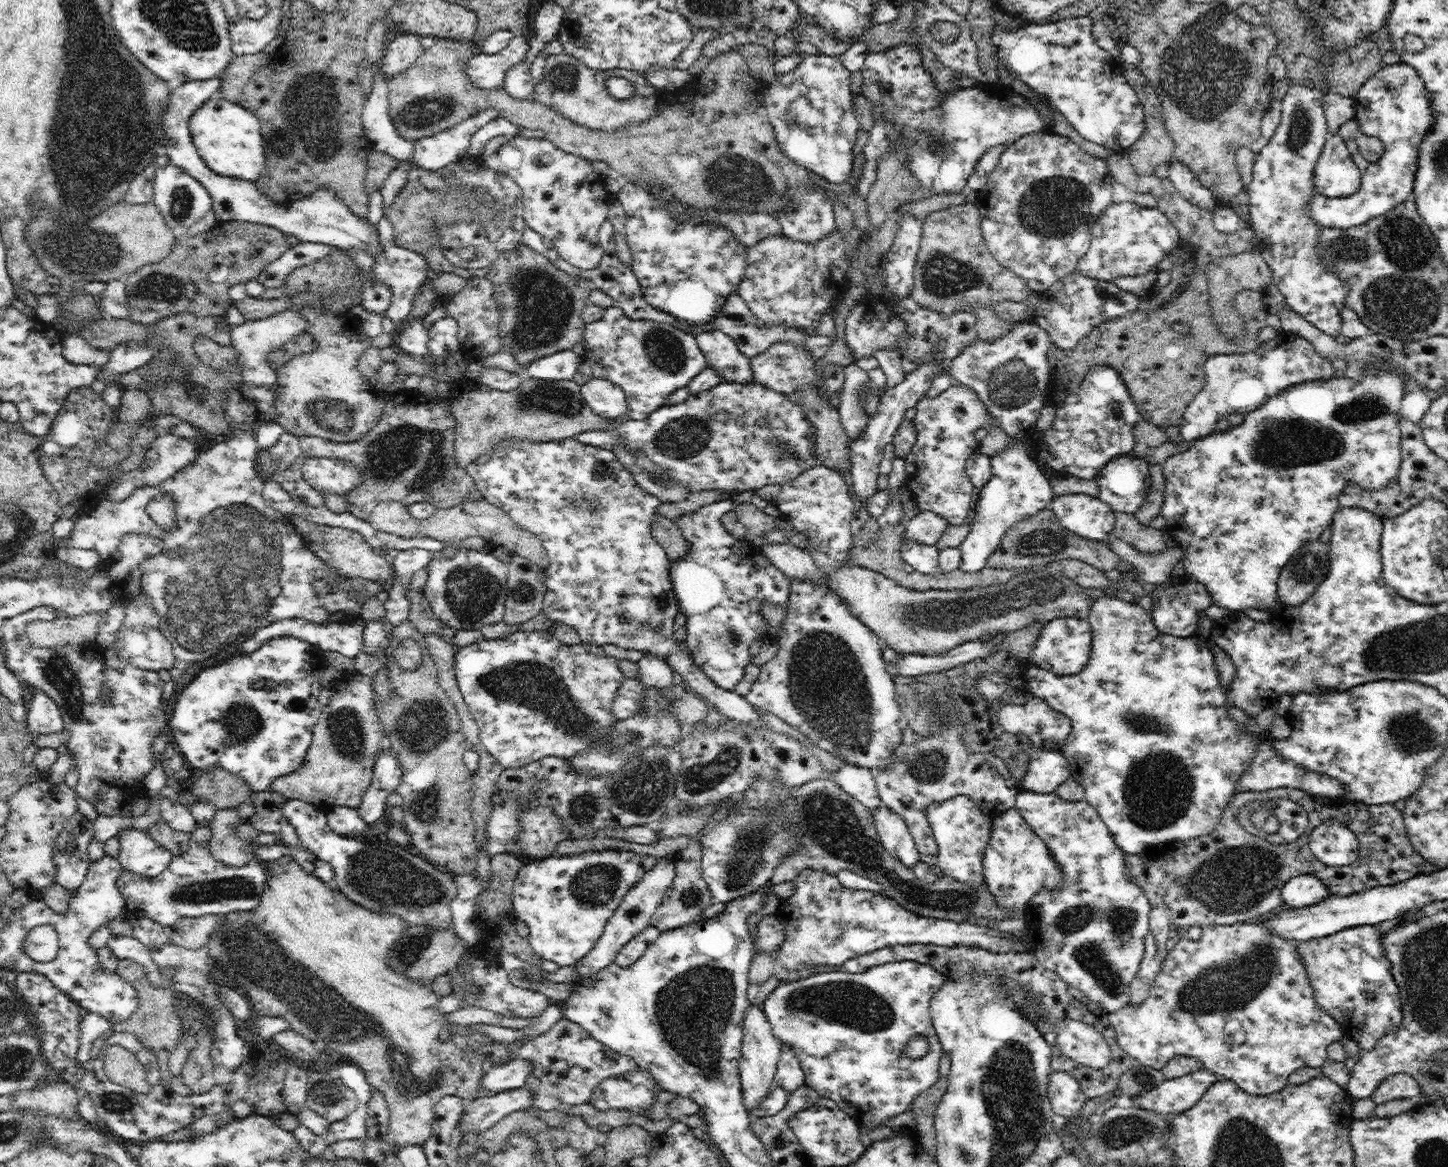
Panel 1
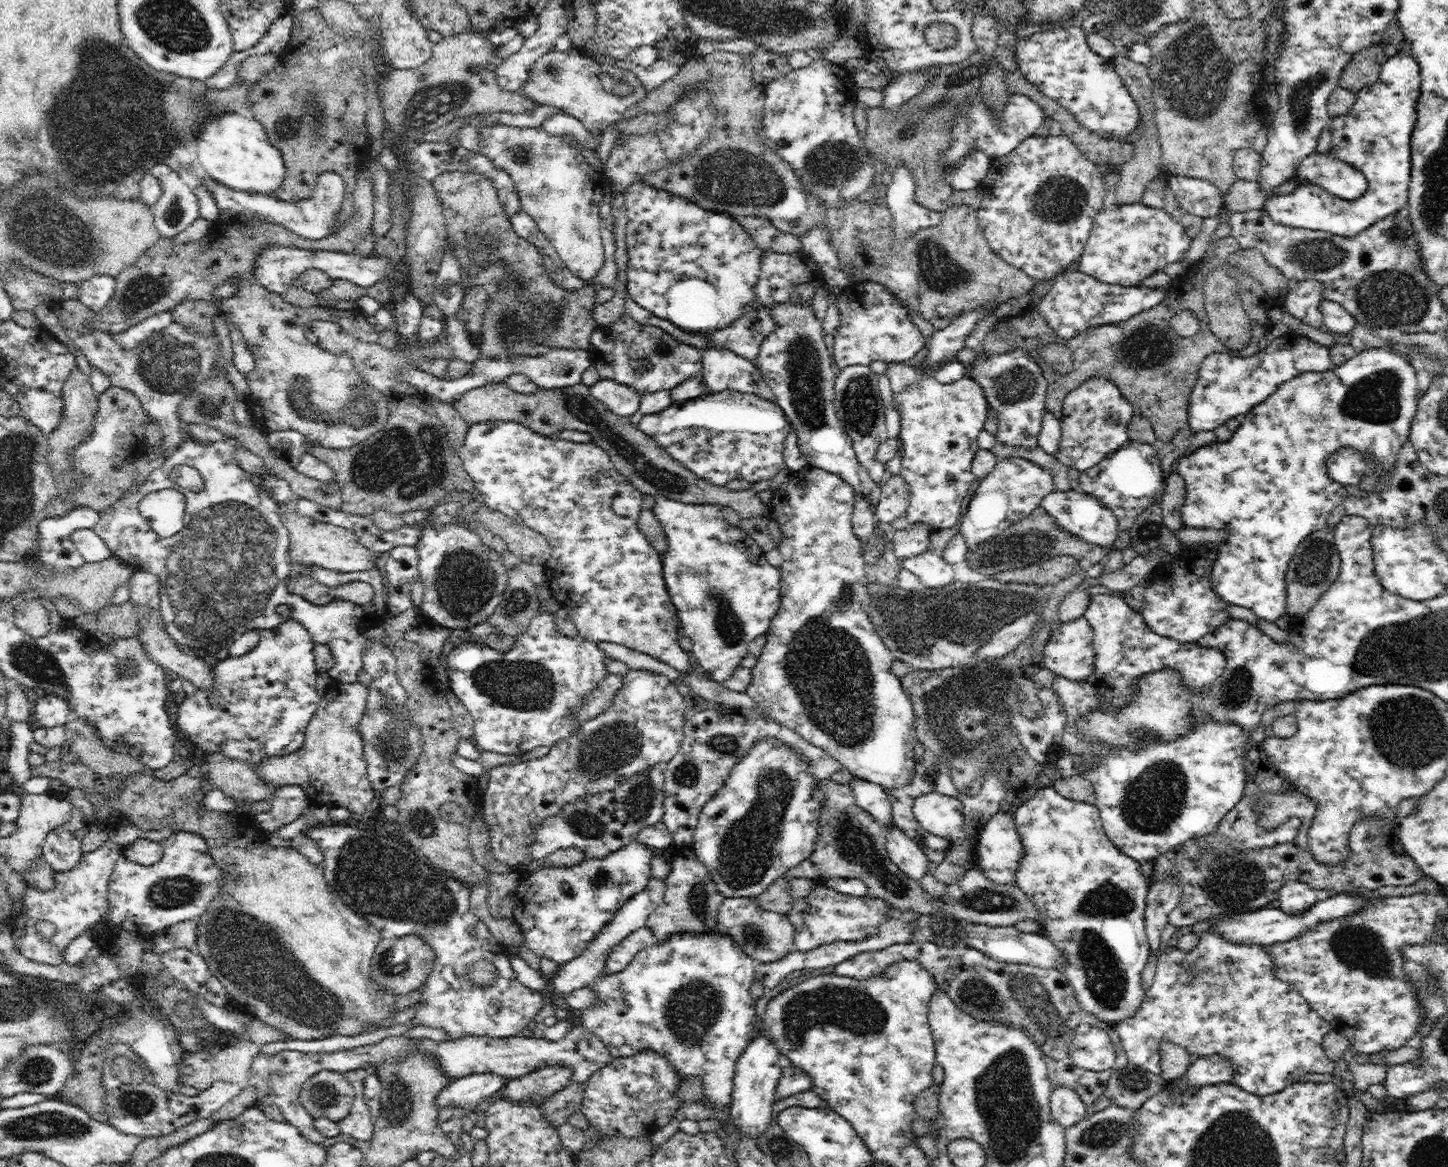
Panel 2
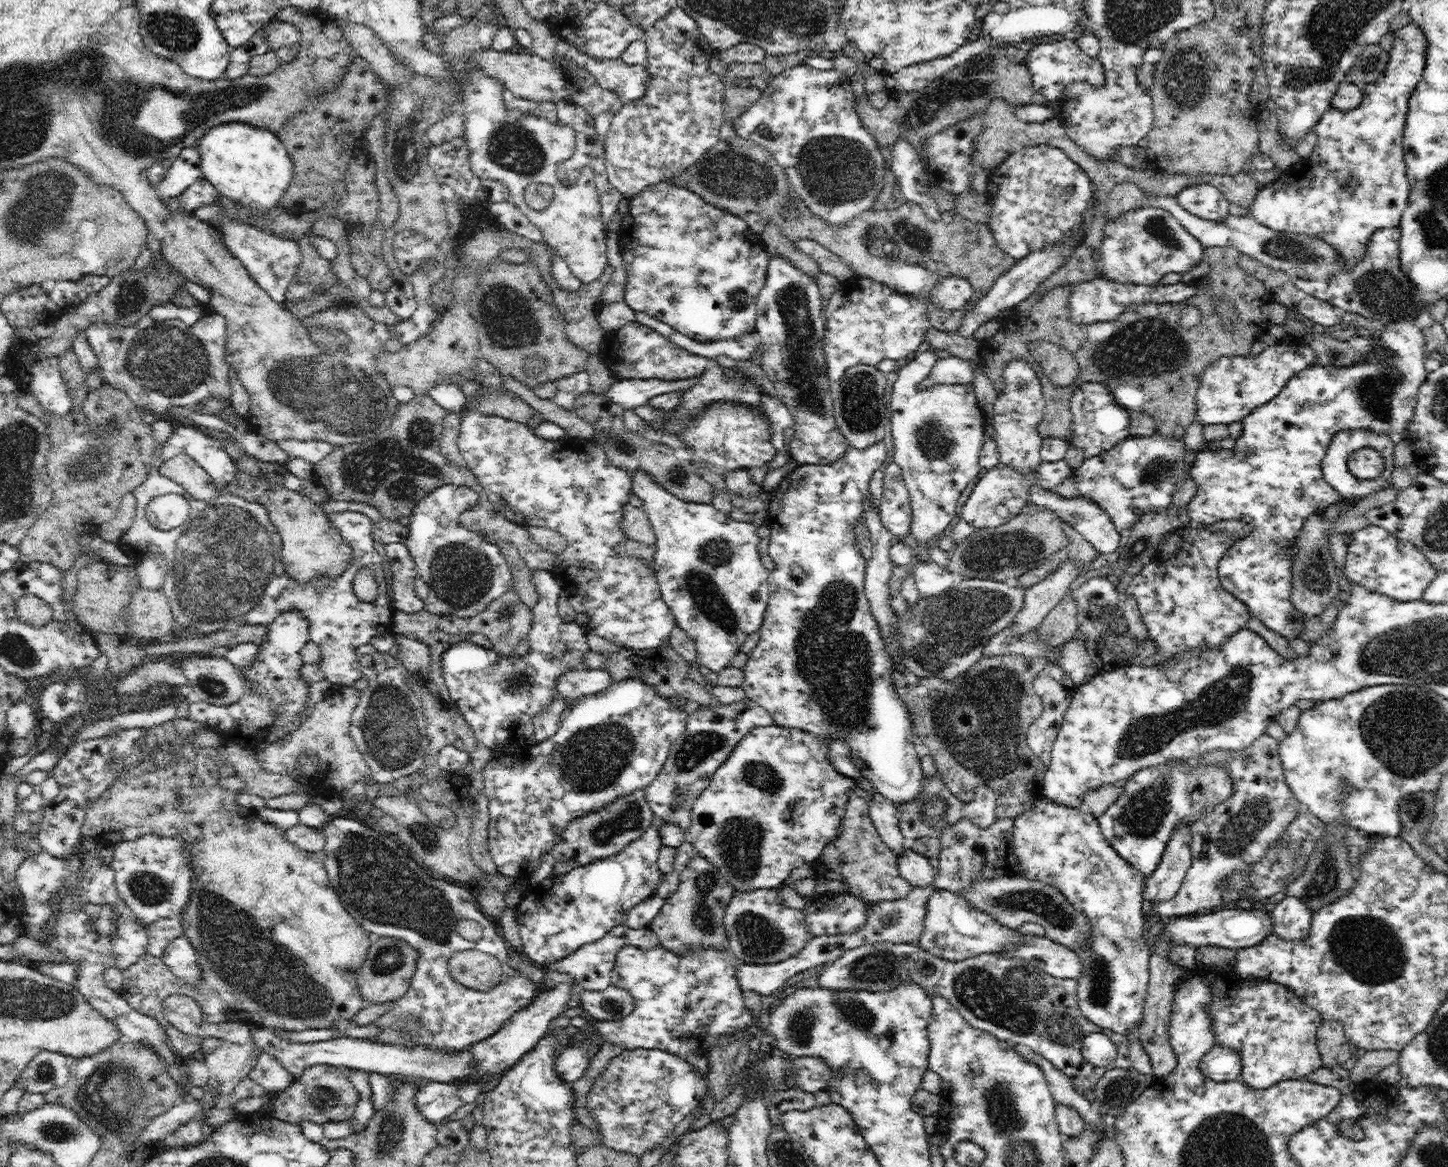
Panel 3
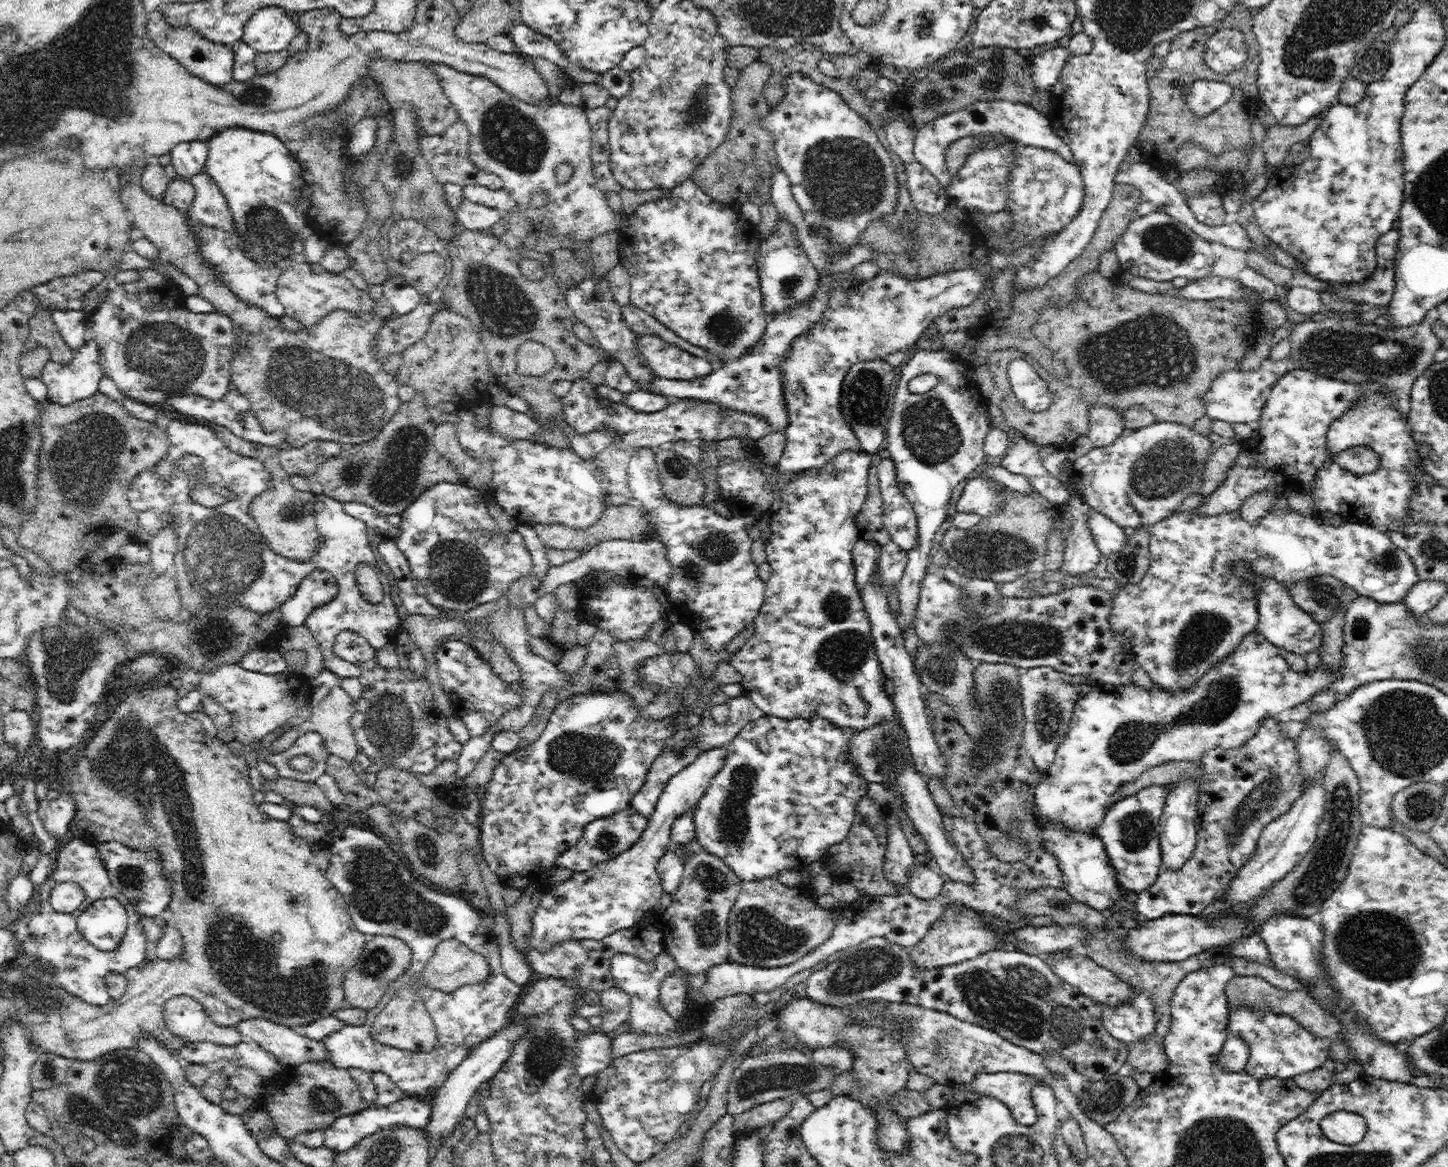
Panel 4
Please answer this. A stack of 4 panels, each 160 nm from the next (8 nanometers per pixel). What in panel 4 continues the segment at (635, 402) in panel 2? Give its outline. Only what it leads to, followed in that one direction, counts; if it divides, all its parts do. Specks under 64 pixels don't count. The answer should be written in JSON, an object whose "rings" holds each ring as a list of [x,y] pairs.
{"rings":[[[827,270],[818,272],[818,286],[814,298],[810,302],[796,304],[790,310],[776,312],[767,320],[761,341],[757,342],[751,353],[742,355],[738,360],[724,361],[717,364],[714,372],[698,379],[668,379],[656,377],[649,386],[649,391],[671,399],[691,399],[713,402],[714,404],[740,412],[756,415],[770,424],[771,430],[784,431],[789,423],[787,407],[784,407],[784,391],[782,391],[781,364],[789,353],[790,344],[796,336],[806,333],[815,322],[820,320],[823,312],[829,307],[828,301],[836,280]]]}

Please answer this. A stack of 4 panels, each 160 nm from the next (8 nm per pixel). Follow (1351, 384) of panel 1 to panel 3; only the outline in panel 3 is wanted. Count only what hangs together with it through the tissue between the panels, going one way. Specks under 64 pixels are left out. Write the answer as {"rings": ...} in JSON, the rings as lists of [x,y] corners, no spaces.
{"rings":[[[1418,316],[1398,318],[1386,325],[1381,334],[1381,349],[1370,353],[1364,364],[1335,368],[1334,366],[1313,365],[1300,370],[1289,378],[1282,390],[1266,404],[1252,409],[1243,416],[1243,431],[1230,450],[1210,449],[1204,446],[1191,463],[1189,476],[1197,482],[1194,498],[1185,507],[1187,517],[1195,525],[1214,524],[1219,520],[1243,520],[1253,526],[1246,538],[1236,541],[1224,553],[1218,566],[1218,577],[1222,587],[1242,601],[1251,616],[1262,621],[1270,631],[1284,638],[1298,639],[1305,625],[1306,616],[1292,603],[1293,558],[1288,550],[1294,548],[1304,518],[1318,514],[1323,516],[1330,504],[1338,504],[1340,494],[1326,479],[1322,478],[1321,462],[1327,453],[1334,434],[1340,430],[1363,428],[1383,432],[1392,439],[1407,439],[1408,422],[1414,416],[1419,386],[1426,380],[1424,367],[1425,338],[1414,325]]]}

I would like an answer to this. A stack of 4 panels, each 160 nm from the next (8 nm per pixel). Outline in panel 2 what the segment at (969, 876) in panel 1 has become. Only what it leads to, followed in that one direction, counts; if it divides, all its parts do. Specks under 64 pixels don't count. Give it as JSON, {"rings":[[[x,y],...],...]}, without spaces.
{"rings":[[[928,792],[914,798],[913,813],[918,824],[929,833],[947,838],[952,845],[978,842],[978,834],[966,831],[960,798]]]}

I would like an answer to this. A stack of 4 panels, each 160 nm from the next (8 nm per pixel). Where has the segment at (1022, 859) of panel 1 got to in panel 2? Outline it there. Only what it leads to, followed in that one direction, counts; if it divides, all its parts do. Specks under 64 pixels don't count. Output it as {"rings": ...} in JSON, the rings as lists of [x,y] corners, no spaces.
{"rings":[[[998,811],[982,827],[981,833],[978,835],[978,854],[979,854],[979,870],[984,873],[992,882],[996,884],[1015,884],[1016,870],[1020,864],[1020,858],[1024,854],[1024,846],[1020,840],[1020,835],[1016,831],[1016,823],[1014,823],[1014,815],[1008,812]]]}

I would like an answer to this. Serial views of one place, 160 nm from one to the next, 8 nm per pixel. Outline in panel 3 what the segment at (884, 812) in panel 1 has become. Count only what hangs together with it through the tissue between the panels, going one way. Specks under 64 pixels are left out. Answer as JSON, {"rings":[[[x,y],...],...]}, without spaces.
{"rings":[[[910,846],[902,856],[897,856],[899,873],[913,887],[925,887],[934,882],[937,871],[932,867],[930,859],[911,850]]]}

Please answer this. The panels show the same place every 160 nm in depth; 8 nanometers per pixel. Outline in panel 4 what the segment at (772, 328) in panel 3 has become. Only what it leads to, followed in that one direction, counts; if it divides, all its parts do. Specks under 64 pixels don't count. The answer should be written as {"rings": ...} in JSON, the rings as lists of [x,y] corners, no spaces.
{"rings":[[[779,216],[775,232],[760,242],[756,253],[758,276],[761,284],[764,310],[768,319],[776,312],[790,310],[796,304],[810,302],[818,286],[818,270],[801,247],[800,239],[794,233],[794,225]]]}

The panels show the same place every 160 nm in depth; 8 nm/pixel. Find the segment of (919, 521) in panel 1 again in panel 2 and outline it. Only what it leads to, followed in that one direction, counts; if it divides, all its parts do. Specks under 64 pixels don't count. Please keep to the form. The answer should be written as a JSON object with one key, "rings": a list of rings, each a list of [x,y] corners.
{"rings":[[[910,523],[903,530],[897,530],[890,541],[893,552],[899,560],[904,560],[928,550],[930,534],[934,528],[928,523]]]}

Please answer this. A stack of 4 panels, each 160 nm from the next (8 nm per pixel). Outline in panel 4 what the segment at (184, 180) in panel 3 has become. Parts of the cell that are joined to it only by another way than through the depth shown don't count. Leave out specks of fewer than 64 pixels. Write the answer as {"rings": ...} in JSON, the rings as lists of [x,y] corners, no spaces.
{"rings":[[[192,140],[192,142],[178,142],[171,151],[171,165],[176,171],[177,178],[187,178],[205,169],[208,156],[208,140]]]}

